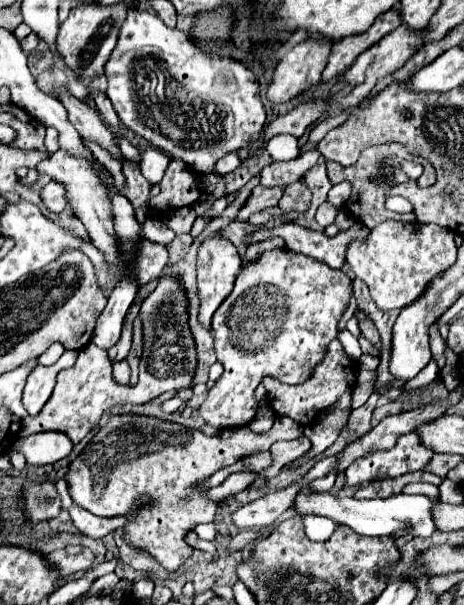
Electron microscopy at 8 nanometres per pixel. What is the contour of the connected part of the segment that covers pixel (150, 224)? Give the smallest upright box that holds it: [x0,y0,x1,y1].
[142,217,176,243]

